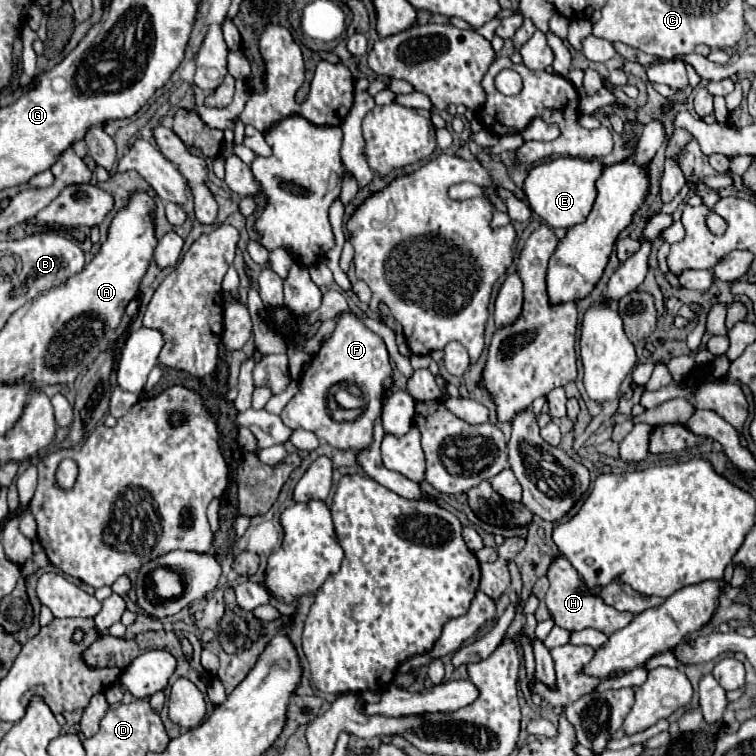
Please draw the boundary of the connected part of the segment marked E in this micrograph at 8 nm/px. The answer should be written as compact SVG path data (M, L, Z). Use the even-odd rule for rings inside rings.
M555 157L551 161L539 163L529 171L525 179L525 195L533 207L533 211L549 225L549 227L563 227L569 229L577 223L583 223L591 213L595 193L595 181L601 175L599 161L583 161L573 157Z

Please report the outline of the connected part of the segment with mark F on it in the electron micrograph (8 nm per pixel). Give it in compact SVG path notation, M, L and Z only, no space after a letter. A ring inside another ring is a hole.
M343 313L333 335L321 347L321 351L313 357L309 369L301 377L301 391L285 405L281 411L281 419L291 429L305 429L319 437L319 441L327 441L331 447L351 451L351 449L365 449L373 441L373 425L375 419L381 417L383 397L385 391L393 383L393 369L389 363L389 353L385 341L367 329L355 315ZM335 383L355 383L363 393L363 413L347 423L335 421L327 409L327 393Z

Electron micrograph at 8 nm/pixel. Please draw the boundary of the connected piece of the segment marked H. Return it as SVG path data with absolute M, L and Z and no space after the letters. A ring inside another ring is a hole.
M561 555L547 571L547 577L549 577L549 591L547 591L547 597L545 597L545 603L551 611L551 619L567 629L567 631L581 631L581 629L597 629L597 631L617 631L617 629L623 629L627 623L631 623L631 619L635 617L633 613L627 613L627 611L617 611L613 609L611 605L607 605L601 597L601 587L599 585L593 585L593 587L587 587L585 581L579 577L579 573L573 569L573 565Z

